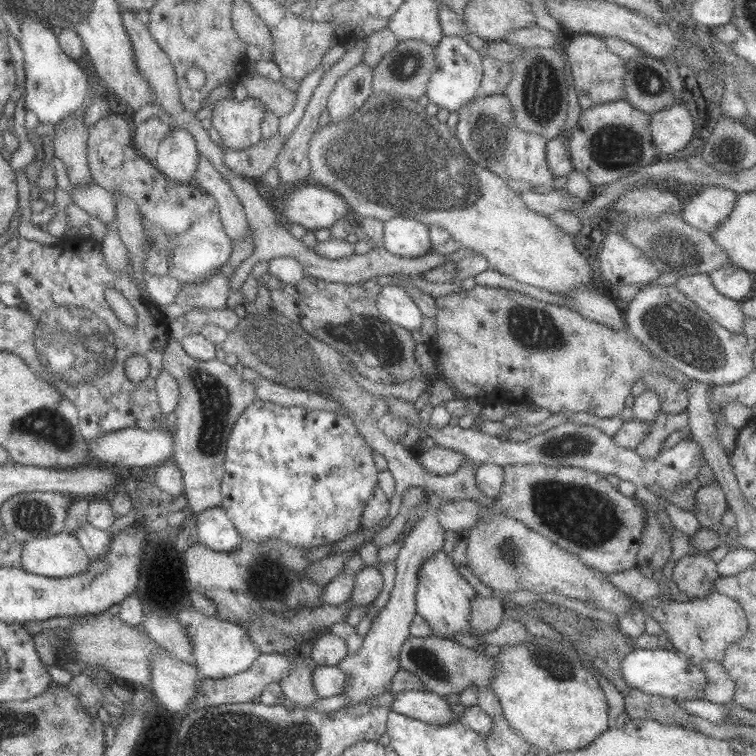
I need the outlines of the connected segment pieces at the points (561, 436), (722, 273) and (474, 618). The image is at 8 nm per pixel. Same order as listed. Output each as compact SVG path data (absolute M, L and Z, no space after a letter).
M565 422L555 428L549 428L525 442L508 442L499 437L489 436L477 432L474 428L459 428L459 426L443 426L437 428L425 426L425 434L438 446L453 449L465 454L466 459L473 463L506 465L527 465L540 463L548 466L571 466L585 471L598 473L600 476L617 476L621 481L629 481L635 486L656 484L669 495L675 484L689 483L695 479L699 467L705 463L703 451L694 443L694 440L682 439L671 448L661 449L653 460L645 460L637 456L634 450L619 448L613 444L611 437L603 434L593 426L581 426Z
M730 264L708 272L711 284L723 296L742 302L751 298L753 288L752 275L742 268Z
M475 594L469 601L470 626L474 629L474 634L487 634L497 628L503 615L503 605L497 596L483 597Z

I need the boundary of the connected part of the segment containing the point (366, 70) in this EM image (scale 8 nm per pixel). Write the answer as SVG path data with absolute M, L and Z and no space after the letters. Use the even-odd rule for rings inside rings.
M357 64L353 66L353 69L350 69L339 78L339 80L336 80L326 104L331 121L337 122L343 120L351 113L359 110L362 102L372 93L372 72L372 68L367 66L367 64Z

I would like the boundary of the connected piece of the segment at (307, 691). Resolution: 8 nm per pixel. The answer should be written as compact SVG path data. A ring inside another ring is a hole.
M295 663L289 676L285 674L279 684L284 697L297 706L304 707L318 699L311 685L311 674L307 665Z

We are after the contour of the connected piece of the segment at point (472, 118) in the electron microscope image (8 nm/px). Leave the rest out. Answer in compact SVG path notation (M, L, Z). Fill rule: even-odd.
M504 94L475 96L457 112L458 121L454 135L476 166L491 170L519 196L528 190L539 194L554 190L554 176L549 170L545 154L547 140L513 124L511 105Z

